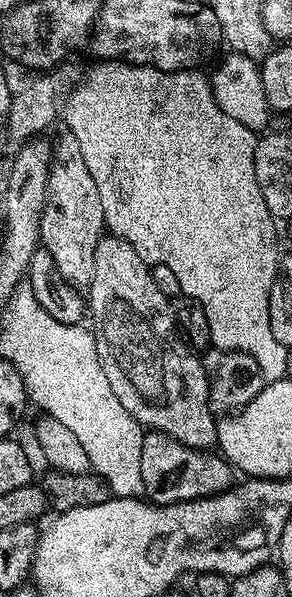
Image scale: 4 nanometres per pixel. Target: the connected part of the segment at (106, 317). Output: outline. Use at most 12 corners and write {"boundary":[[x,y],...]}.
{"boundary":[[119,237],[96,243],[88,317],[116,398],[189,449],[217,442],[171,298]]}

